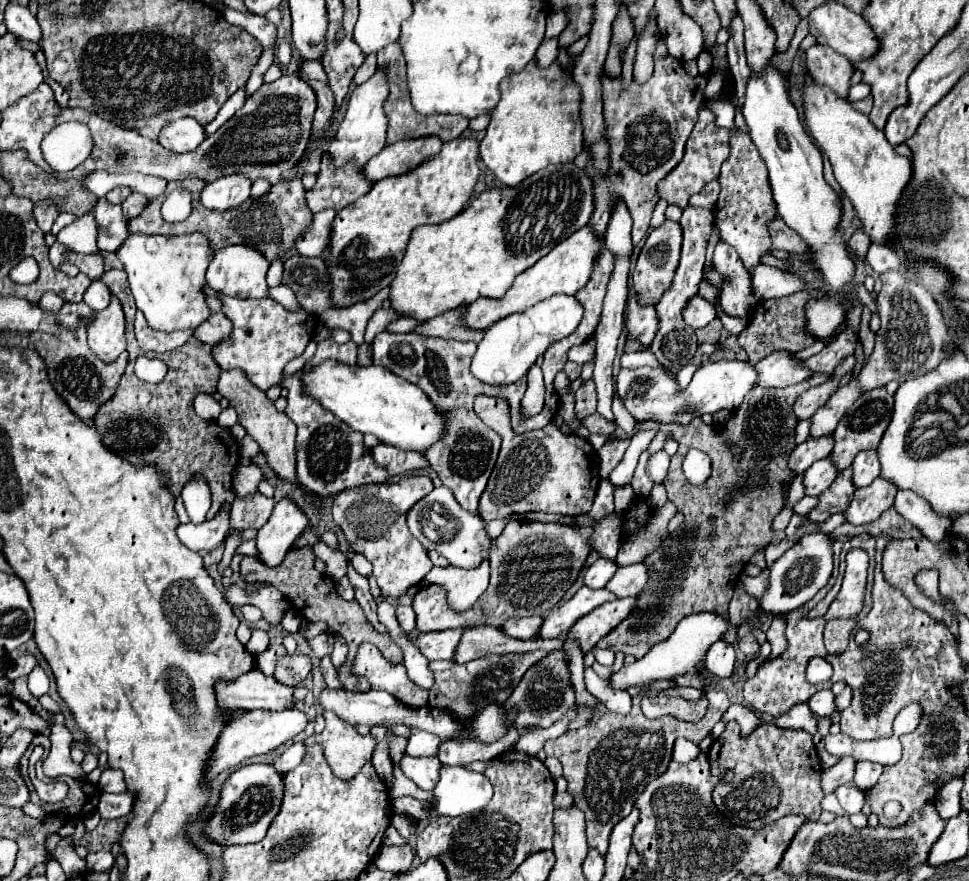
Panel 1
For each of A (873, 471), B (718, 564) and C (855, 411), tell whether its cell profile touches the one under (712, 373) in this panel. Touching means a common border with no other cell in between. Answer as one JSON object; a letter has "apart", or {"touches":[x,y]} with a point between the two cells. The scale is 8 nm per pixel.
{"A":"apart","B":{"touches":[680,423]},"C":"apart"}

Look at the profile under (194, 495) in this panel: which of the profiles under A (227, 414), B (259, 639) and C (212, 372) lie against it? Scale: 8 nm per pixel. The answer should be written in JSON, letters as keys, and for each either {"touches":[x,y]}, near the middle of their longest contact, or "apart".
{"A":"apart","B":"apart","C":{"touches":[208,488]}}

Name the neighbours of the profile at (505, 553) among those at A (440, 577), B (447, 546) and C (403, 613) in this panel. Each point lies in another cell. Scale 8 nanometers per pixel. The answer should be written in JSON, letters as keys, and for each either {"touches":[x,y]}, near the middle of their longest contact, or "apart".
{"A":{"touches":[477,598]},"B":{"touches":[489,549]},"C":{"touches":[414,615]}}

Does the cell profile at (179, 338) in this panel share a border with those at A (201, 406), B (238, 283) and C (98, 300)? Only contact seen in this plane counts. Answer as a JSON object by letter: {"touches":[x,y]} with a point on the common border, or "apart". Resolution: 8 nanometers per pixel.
{"A":"apart","B":"apart","C":"apart"}

